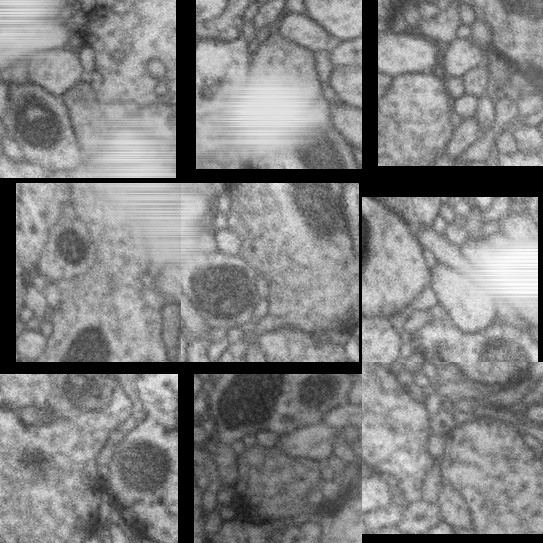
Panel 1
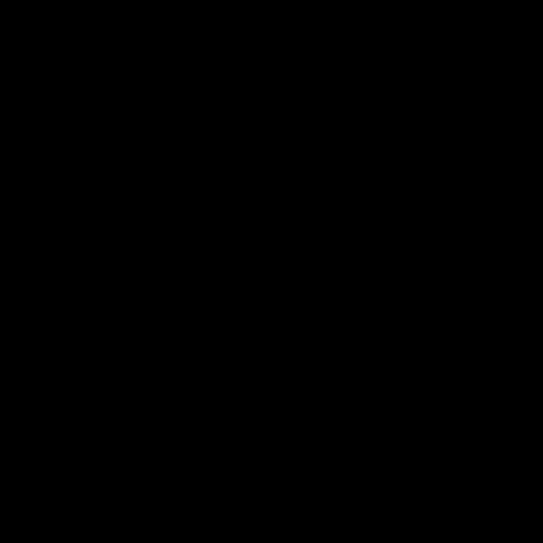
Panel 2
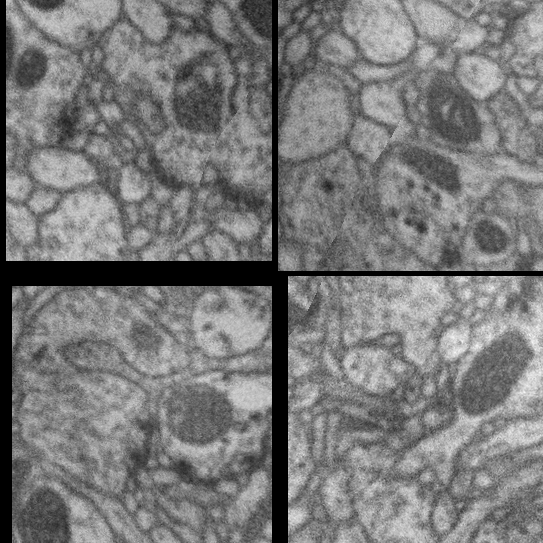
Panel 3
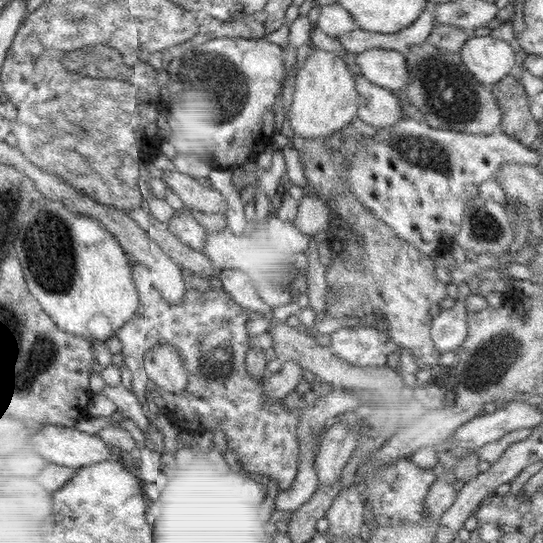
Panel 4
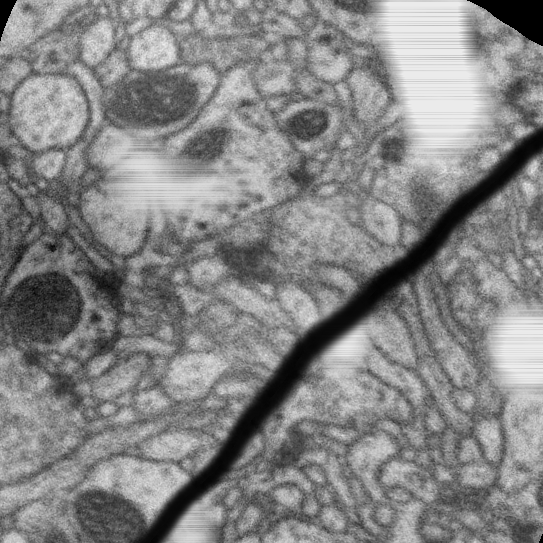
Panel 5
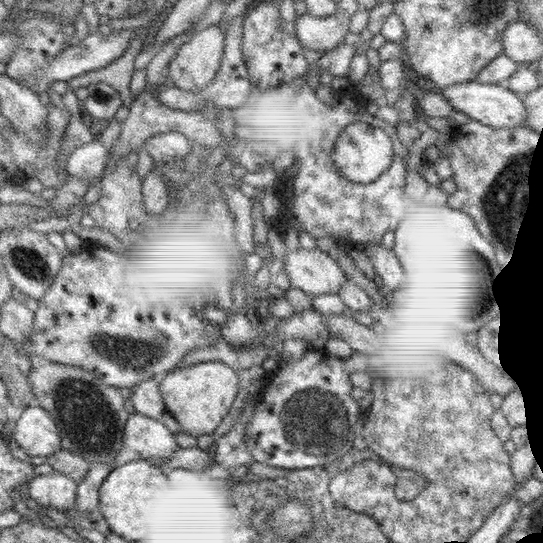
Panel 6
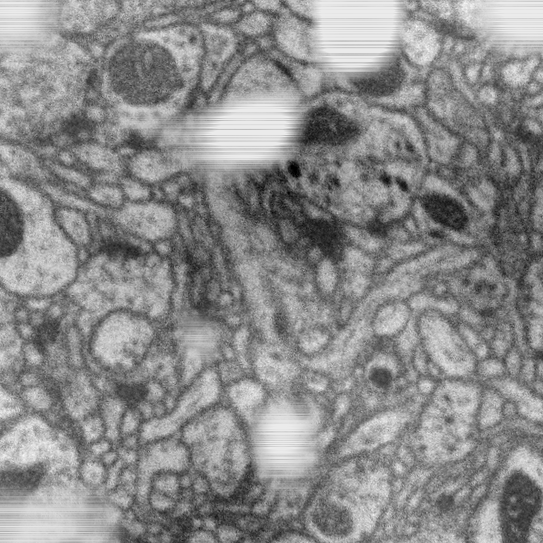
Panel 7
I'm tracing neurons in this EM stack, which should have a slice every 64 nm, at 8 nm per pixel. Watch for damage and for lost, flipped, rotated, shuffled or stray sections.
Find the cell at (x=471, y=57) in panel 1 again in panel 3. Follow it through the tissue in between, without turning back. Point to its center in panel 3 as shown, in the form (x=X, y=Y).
(x=132, y=186)

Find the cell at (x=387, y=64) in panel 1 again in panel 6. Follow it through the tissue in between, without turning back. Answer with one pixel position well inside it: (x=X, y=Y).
(x=489, y=102)

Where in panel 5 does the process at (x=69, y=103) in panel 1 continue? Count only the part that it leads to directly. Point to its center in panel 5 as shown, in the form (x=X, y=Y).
(x=222, y=54)

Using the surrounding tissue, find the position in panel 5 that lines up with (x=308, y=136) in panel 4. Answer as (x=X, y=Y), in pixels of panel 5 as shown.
(x=138, y=240)

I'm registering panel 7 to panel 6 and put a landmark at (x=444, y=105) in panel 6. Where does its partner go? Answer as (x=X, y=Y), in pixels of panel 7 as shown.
(x=40, y=397)

